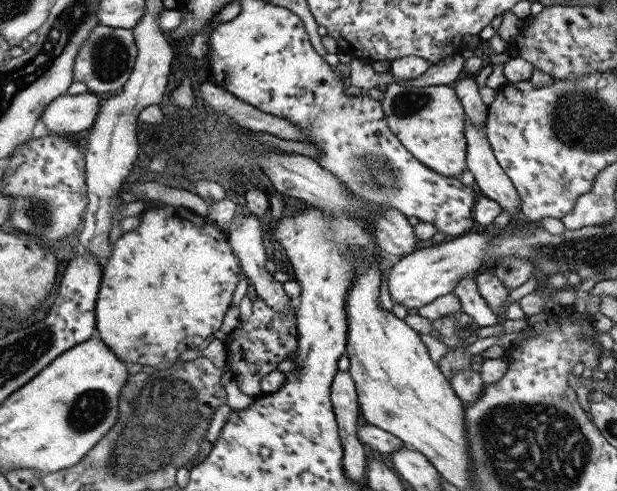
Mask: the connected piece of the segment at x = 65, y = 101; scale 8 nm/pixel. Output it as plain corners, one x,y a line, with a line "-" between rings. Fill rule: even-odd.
89,91
58,96
41,111
40,120
44,124
42,132
67,136
87,130
95,122
101,102
95,93

